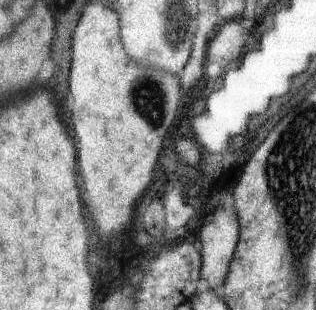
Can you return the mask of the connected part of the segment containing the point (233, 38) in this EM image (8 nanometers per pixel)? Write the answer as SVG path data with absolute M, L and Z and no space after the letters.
M226 21L208 43L204 59L204 75L212 81L228 73L228 65L238 61L246 45L246 29L240 21Z

